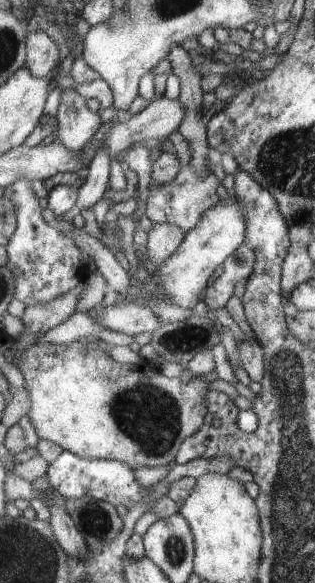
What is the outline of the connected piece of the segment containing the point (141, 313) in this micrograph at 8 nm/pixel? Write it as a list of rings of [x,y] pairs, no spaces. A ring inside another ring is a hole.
[[[120,301],[109,307],[102,307],[95,322],[104,329],[131,337],[147,332],[154,333],[164,325],[150,307]]]

